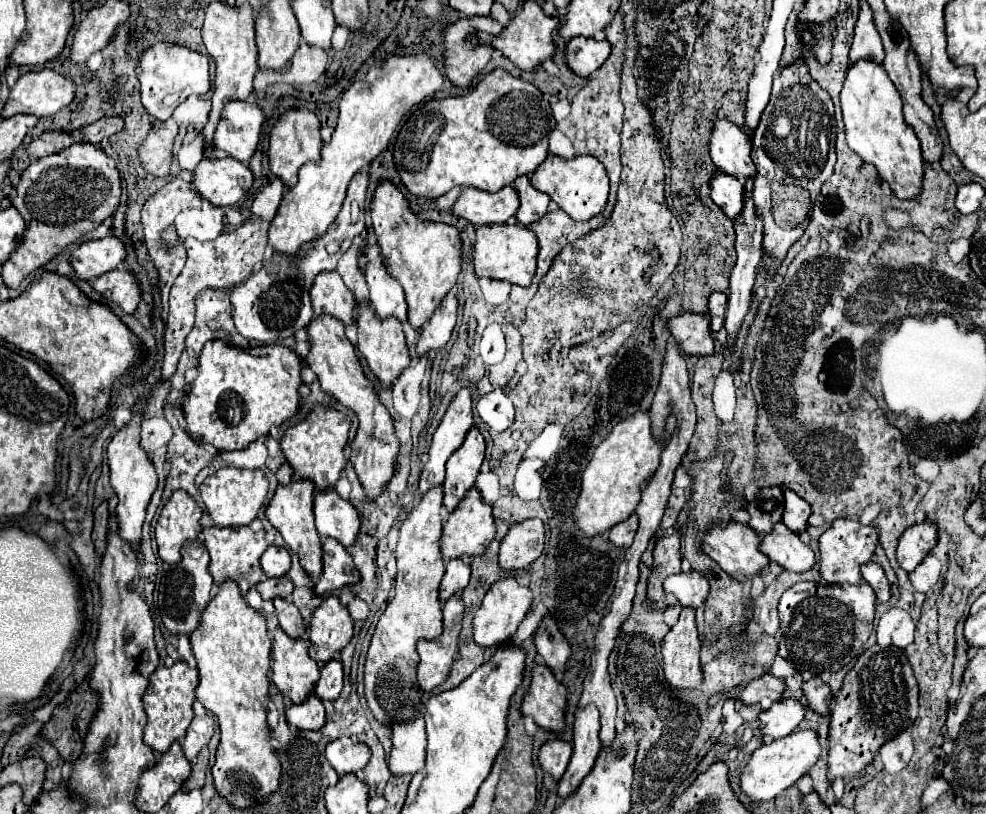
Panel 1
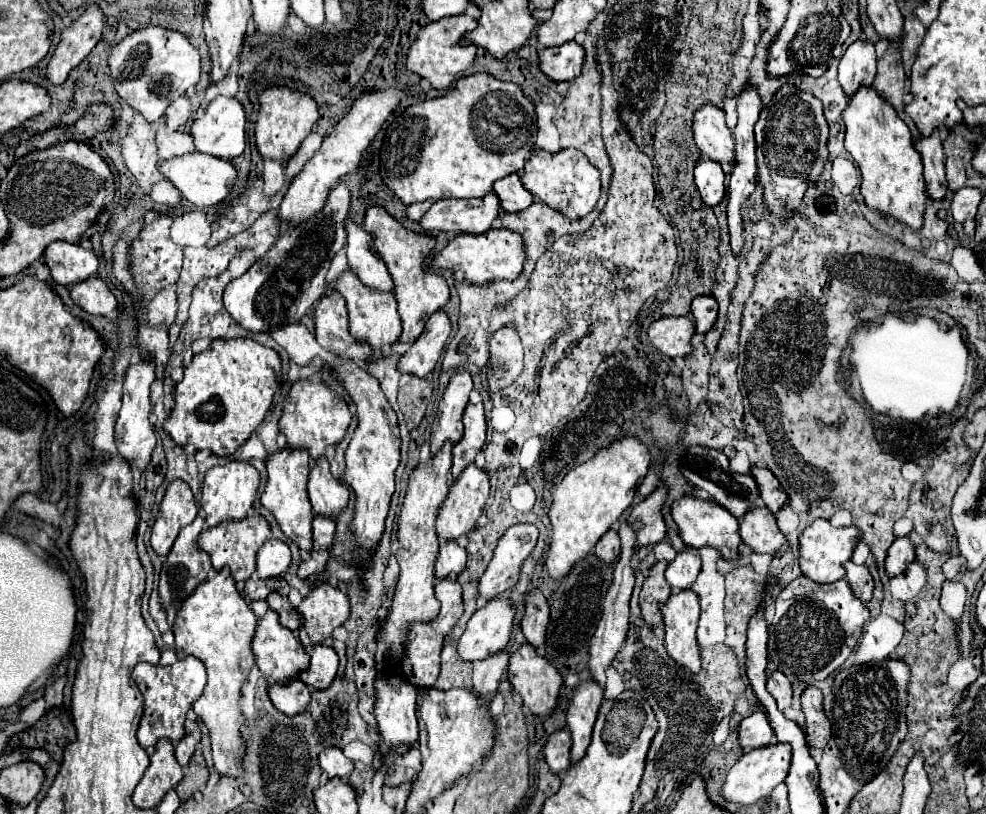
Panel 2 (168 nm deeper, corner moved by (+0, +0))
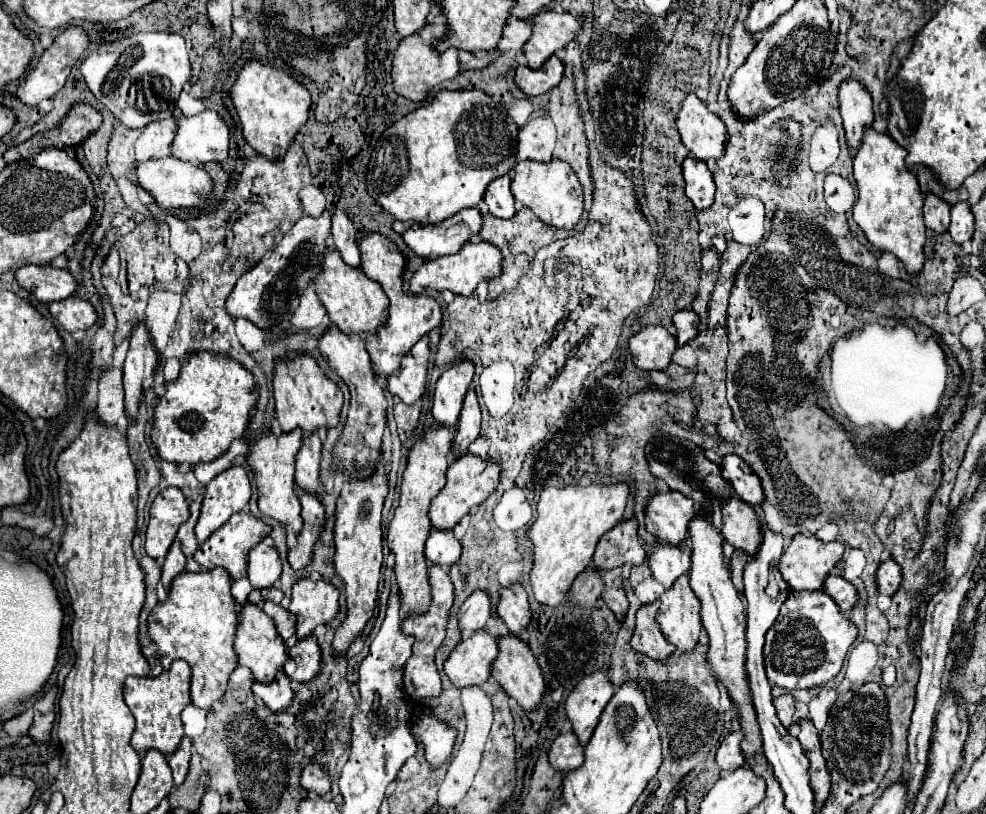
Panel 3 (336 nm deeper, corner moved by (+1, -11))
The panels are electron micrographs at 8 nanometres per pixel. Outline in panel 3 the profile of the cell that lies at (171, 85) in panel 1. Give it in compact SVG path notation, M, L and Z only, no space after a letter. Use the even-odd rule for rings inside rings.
M138 33L100 45L84 59L80 71L94 97L130 129L142 129L150 121L170 119L180 91L192 79L184 37L176 33Z

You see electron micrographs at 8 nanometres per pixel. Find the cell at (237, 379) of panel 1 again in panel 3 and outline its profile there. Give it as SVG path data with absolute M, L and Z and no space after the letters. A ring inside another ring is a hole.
M210 351L194 353L190 359L182 363L180 377L172 383L166 383L166 395L156 405L152 441L158 449L158 455L178 465L180 463L198 465L198 463L210 463L218 459L230 449L230 443L234 439L240 439L246 435L250 425L250 415L256 409L256 401L258 401L256 377L246 367L242 367L242 363Z

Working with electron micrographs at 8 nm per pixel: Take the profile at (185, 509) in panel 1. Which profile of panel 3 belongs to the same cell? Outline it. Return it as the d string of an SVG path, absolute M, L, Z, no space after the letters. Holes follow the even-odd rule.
M178 487L164 489L152 503L146 529L146 553L152 559L164 557L174 543L176 531L190 517L190 503Z

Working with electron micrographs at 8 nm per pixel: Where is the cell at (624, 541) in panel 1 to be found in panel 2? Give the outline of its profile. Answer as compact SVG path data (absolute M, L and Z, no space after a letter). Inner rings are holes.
M615 530L605 532L593 550L593 554L601 560L601 564L615 562L619 558L619 552L621 552L621 544L619 544L619 536Z

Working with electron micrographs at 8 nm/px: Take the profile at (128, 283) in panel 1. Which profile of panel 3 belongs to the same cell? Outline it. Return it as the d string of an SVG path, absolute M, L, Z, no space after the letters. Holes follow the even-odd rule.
M76 295L62 301L54 301L48 307L50 307L50 313L64 325L66 331L88 329L98 321L98 313L94 305Z

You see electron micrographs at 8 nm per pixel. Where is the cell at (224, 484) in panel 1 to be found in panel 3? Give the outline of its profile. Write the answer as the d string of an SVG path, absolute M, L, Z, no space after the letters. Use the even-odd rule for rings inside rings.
M234 465L228 471L216 475L208 485L202 499L200 519L196 523L198 541L206 541L210 533L222 527L234 513L240 513L248 507L252 497L250 479L244 467Z

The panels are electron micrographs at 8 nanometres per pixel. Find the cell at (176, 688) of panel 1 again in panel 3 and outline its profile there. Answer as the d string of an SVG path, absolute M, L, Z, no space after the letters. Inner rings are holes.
M178 659L158 677L128 677L124 683L124 701L136 717L132 747L138 755L144 755L148 749L158 749L164 755L172 755L184 737L180 715L184 707L190 705L190 665Z

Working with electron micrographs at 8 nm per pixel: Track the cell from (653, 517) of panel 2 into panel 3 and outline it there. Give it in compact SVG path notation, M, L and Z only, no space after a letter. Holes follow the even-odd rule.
M628 519L602 535L594 553L594 567L598 571L608 571L626 563L640 565L646 557L646 547L638 537L638 521Z

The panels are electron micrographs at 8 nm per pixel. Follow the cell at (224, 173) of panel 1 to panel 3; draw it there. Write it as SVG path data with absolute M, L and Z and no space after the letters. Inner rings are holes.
M164 157L164 159L152 159L136 165L136 177L138 183L154 195L156 203L162 209L188 209L188 207L198 207L202 201L210 199L214 191L214 179L208 175L204 167L186 163L182 159L174 157Z

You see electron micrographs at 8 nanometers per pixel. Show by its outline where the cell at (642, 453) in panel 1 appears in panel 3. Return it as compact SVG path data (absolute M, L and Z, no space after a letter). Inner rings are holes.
M592 483L546 487L538 501L538 519L528 531L534 543L534 567L530 573L536 601L556 607L570 589L578 573L588 569L600 537L616 527L626 511L630 485L626 483Z

